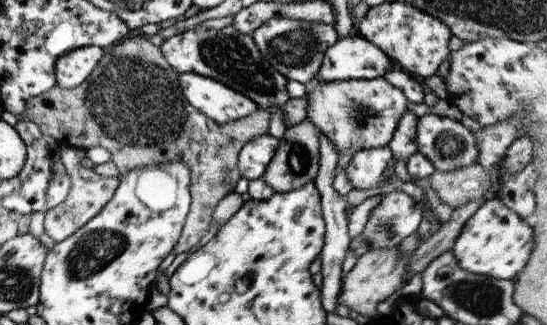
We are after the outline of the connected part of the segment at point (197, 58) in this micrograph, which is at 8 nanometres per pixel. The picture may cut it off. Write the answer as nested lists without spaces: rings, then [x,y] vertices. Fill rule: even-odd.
[[[199,23],[194,27],[190,26],[188,30],[163,39],[158,47],[167,64],[178,73],[190,72],[216,80],[253,100],[259,109],[265,111],[265,108],[279,106],[282,110],[283,104],[289,101],[290,97],[285,91],[287,79],[261,57],[250,34],[239,33],[231,24],[215,30],[203,27]]]

